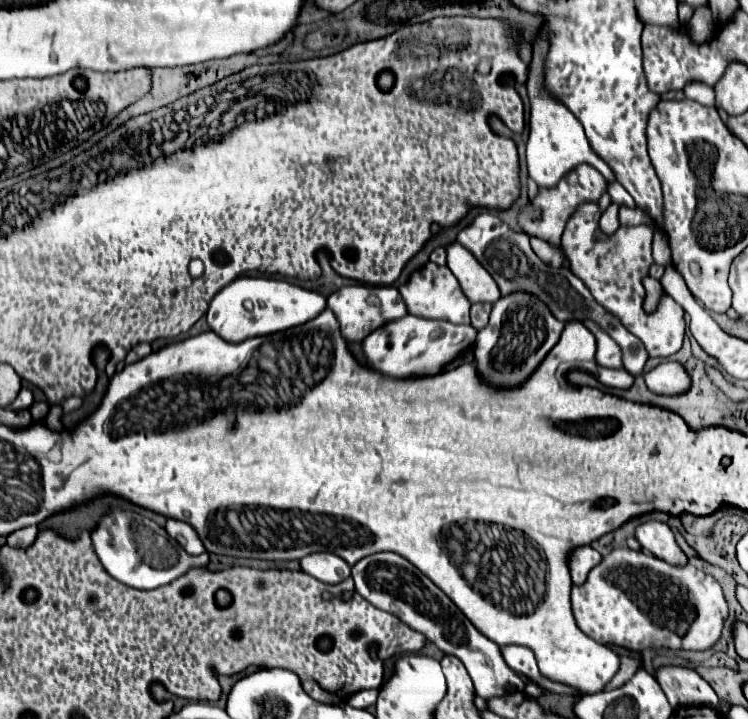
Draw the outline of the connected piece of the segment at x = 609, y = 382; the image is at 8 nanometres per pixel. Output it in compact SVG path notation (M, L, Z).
M599 368L599 380L605 382L605 386L609 386L609 388L629 388L635 378L631 374L627 374L625 370Z

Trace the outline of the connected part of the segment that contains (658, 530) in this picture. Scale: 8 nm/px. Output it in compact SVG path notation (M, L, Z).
M657 520L645 522L637 528L635 536L637 536L637 540L641 542L643 548L647 548L653 556L657 556L659 560L665 560L667 564L685 566L689 562L685 552L675 542L671 528L663 522L657 522Z

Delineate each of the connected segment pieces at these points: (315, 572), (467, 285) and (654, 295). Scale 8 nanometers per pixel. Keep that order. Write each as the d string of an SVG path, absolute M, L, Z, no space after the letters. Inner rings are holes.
M319 552L305 556L301 562L301 570L311 574L313 578L325 582L325 584L339 584L345 578L349 578L351 568L343 558L337 558L331 552Z
M453 242L445 246L445 250L447 250L447 266L459 280L471 304L497 302L501 298L501 292L491 274L477 262L477 258L465 246Z
M649 276L643 280L643 284L645 284L645 292L647 292L643 308L645 308L647 312L653 312L653 310L657 308L657 304L659 304L661 296L665 294L665 292L663 292L663 286L661 286L661 282L659 282L659 280L649 278Z

